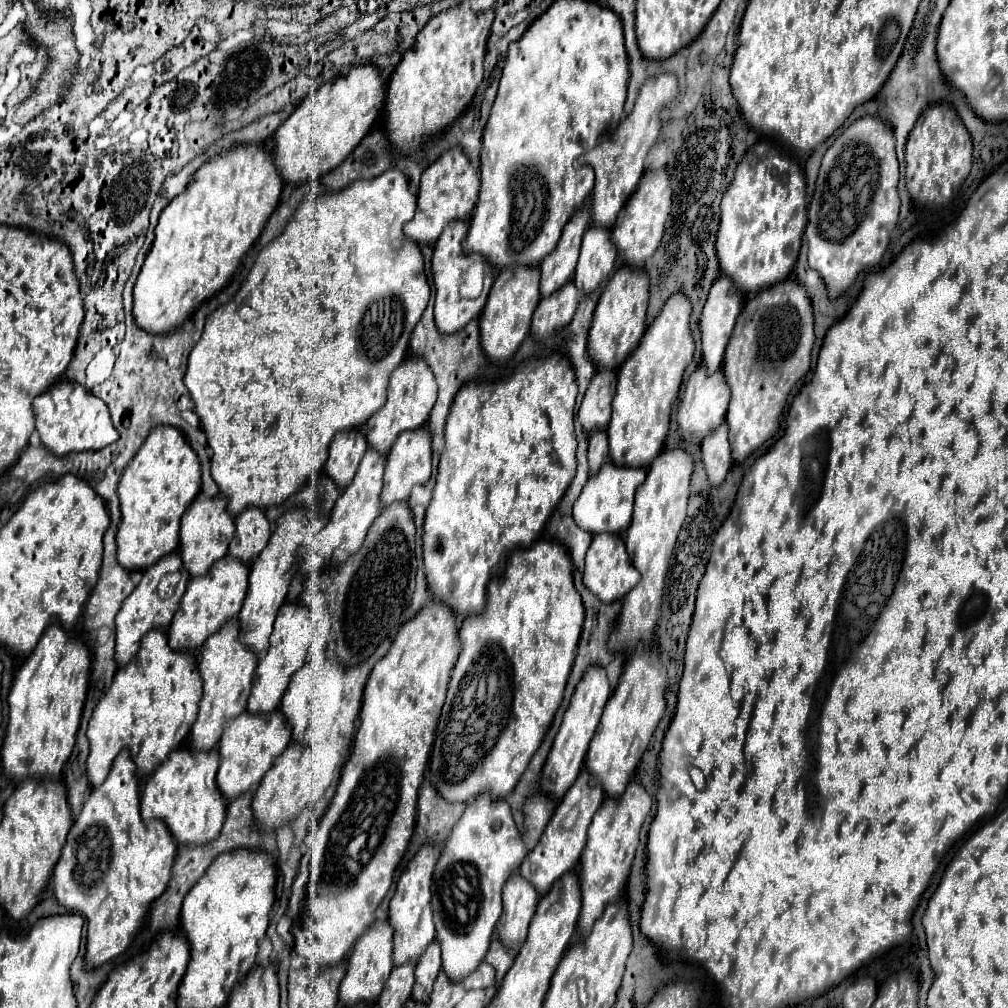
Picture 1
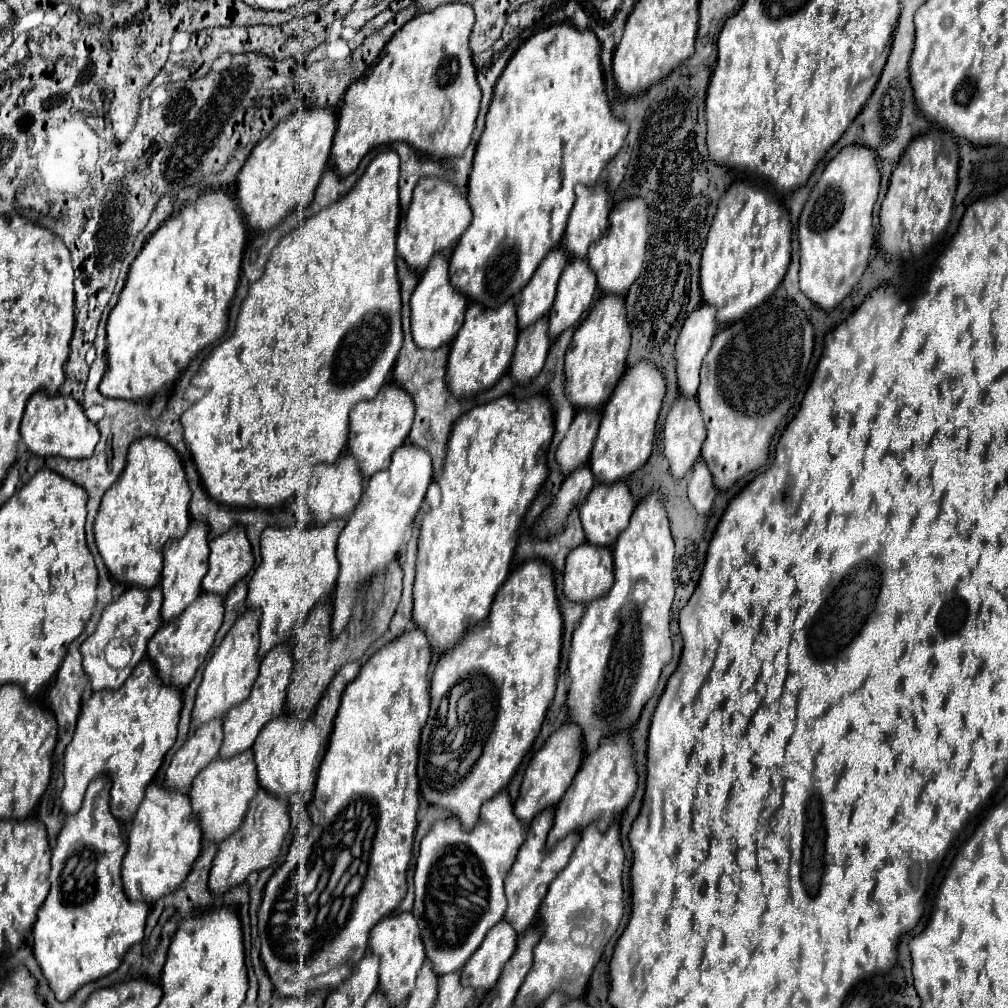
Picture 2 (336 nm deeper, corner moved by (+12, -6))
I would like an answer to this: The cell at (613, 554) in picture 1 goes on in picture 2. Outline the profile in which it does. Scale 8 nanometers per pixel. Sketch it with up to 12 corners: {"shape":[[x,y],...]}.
{"shape":[[589,542],[565,562],[563,592],[589,604],[613,586],[613,554]]}

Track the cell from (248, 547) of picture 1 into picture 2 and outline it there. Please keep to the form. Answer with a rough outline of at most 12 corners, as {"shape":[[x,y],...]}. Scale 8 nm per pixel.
{"shape":[[245,528],[209,542],[203,592],[225,596],[255,562]]}

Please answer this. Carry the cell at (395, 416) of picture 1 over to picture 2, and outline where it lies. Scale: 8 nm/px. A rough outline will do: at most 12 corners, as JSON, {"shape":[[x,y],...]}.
{"shape":[[395,384],[353,408],[347,448],[361,474],[389,466],[415,408]]}

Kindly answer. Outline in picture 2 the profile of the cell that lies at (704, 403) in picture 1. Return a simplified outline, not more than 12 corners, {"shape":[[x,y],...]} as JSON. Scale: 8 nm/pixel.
{"shape":[[679,396],[663,426],[675,480],[701,458],[705,424],[695,398]]}

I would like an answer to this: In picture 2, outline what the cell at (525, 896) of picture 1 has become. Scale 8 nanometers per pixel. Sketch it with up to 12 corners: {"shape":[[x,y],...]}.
{"shape":[[507,920],[487,932],[463,966],[461,984],[493,988],[513,956],[517,932]]}

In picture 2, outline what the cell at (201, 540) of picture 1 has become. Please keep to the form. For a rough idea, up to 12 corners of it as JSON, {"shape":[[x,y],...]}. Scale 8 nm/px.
{"shape":[[209,526],[163,548],[165,624],[199,594],[207,572]]}

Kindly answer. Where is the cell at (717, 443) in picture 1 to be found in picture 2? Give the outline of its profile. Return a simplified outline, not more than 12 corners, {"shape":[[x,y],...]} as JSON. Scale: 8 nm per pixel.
{"shape":[[699,460],[689,478],[689,500],[697,514],[709,514],[717,488]]}

